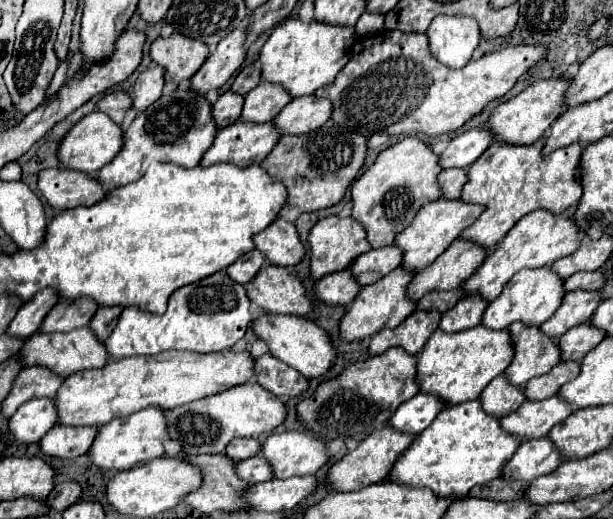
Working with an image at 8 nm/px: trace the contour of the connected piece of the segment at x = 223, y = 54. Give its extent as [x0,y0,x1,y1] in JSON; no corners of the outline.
[190,27,246,95]

